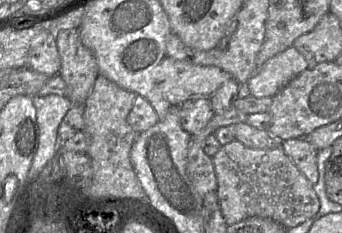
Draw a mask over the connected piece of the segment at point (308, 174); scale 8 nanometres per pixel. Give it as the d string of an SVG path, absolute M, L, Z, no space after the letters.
M294 138L281 142L284 153L292 160L306 179L314 186L318 181L318 149L306 138Z

